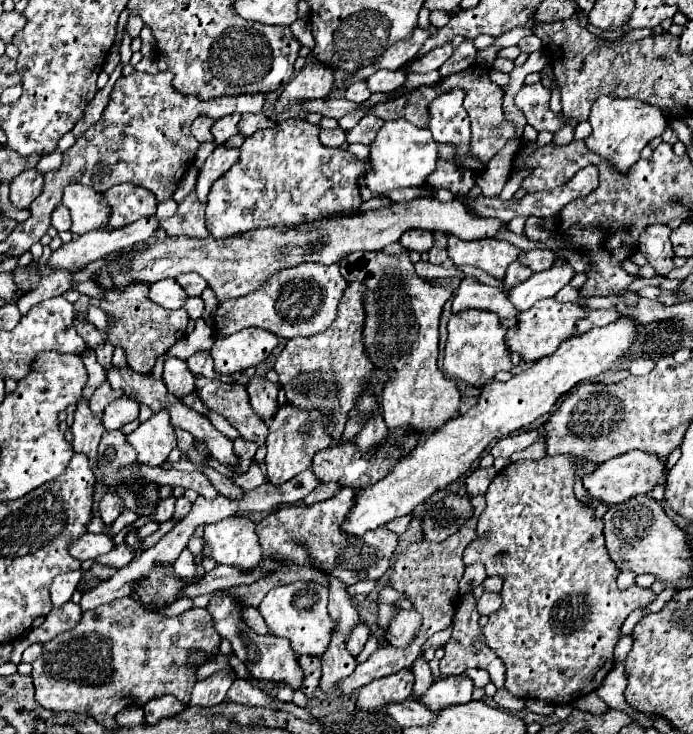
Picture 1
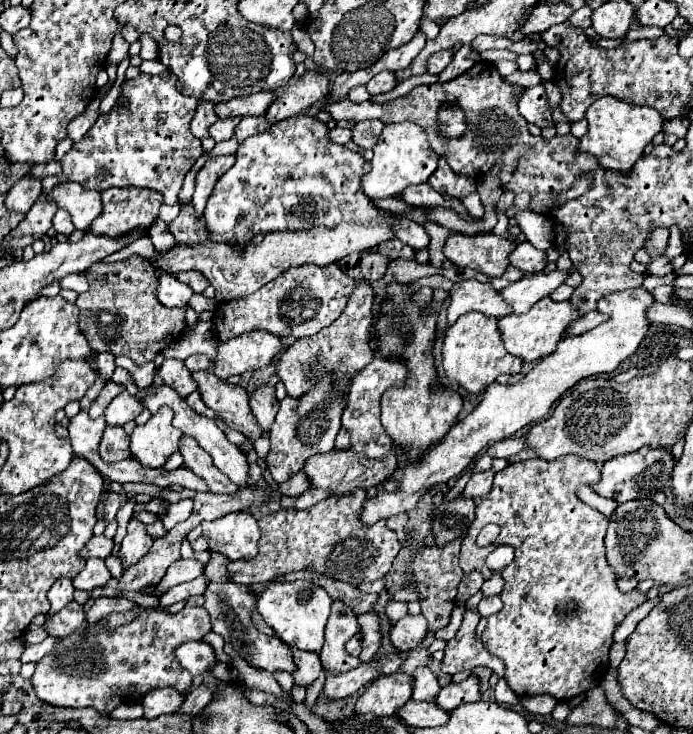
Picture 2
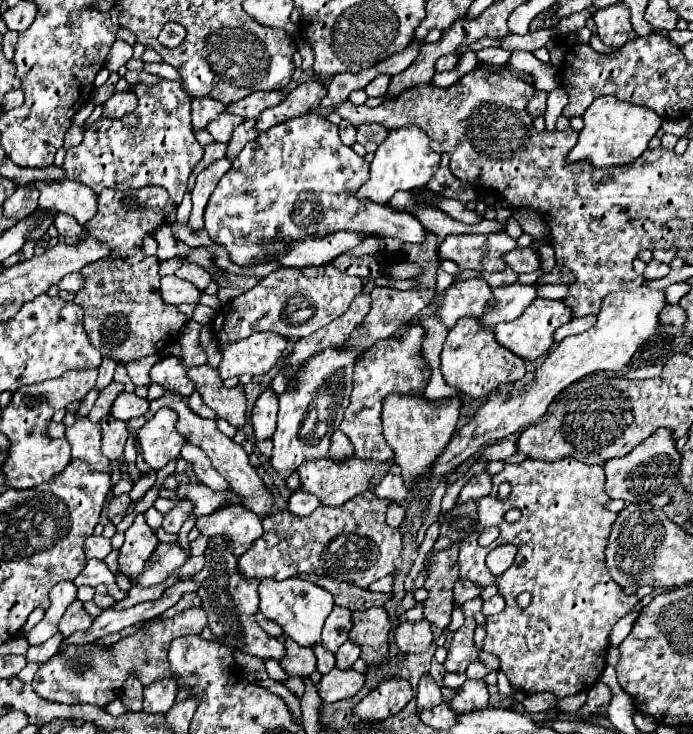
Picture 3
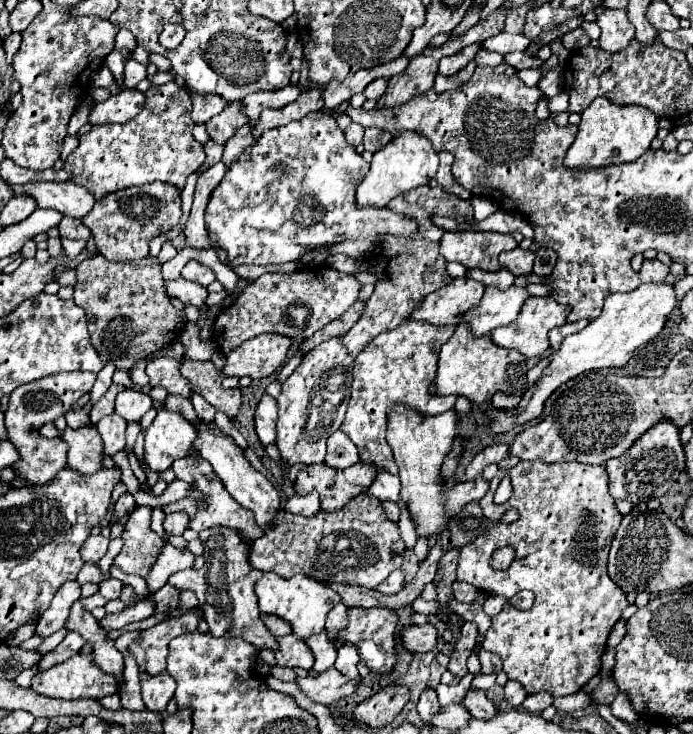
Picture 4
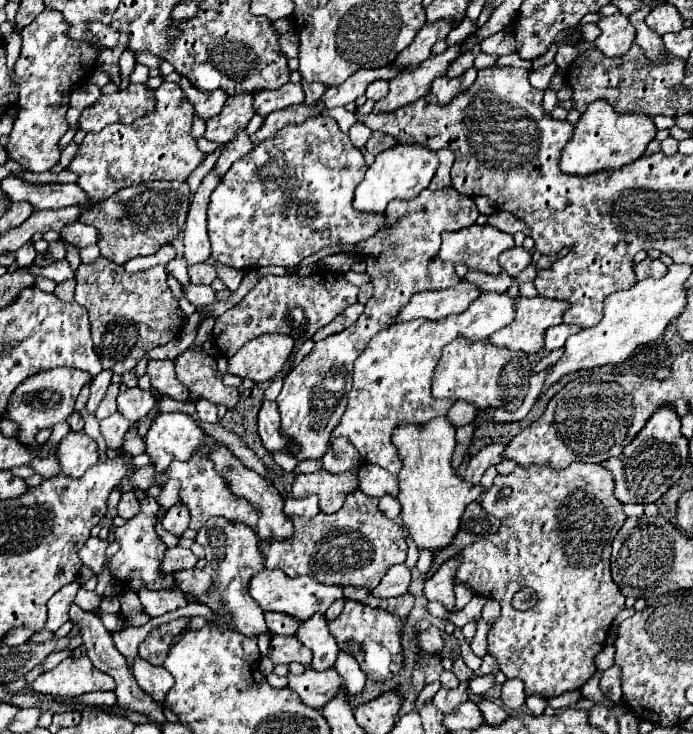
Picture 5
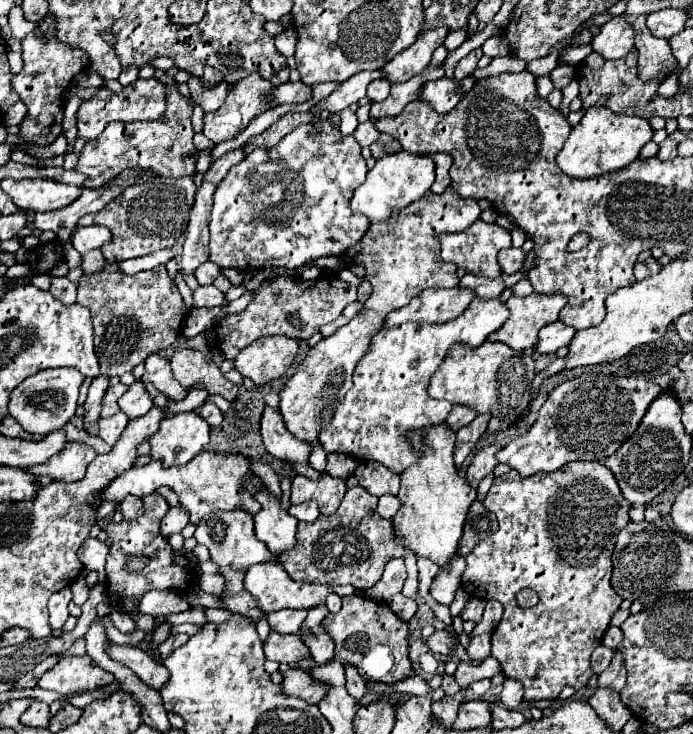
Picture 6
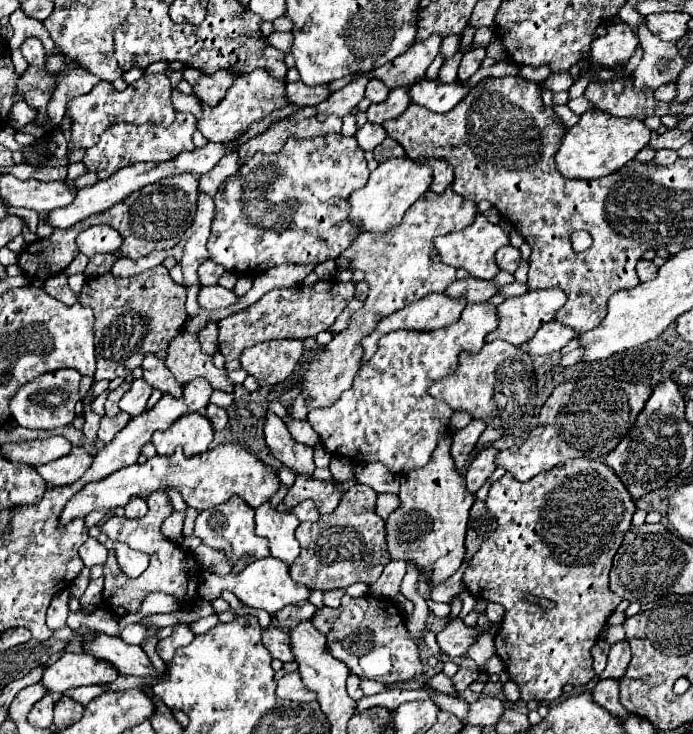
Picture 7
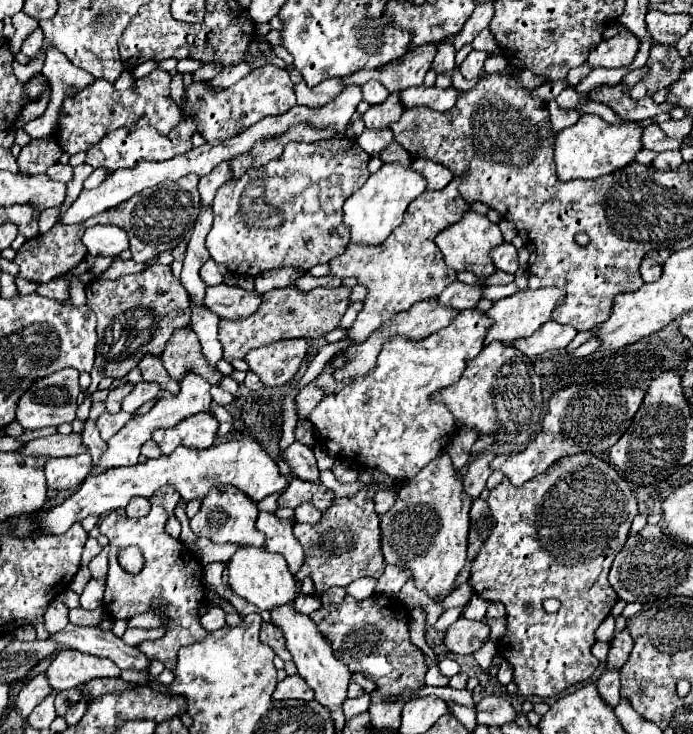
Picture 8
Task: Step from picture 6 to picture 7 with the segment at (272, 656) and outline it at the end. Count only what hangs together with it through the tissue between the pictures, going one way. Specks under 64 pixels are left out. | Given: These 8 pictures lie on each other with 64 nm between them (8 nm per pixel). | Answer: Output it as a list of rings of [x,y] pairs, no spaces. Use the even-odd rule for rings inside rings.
[[[268,626],[262,632],[262,644],[270,650],[272,658],[278,658],[282,662],[292,662],[294,660],[290,644],[288,644],[288,632],[284,632],[282,628]]]

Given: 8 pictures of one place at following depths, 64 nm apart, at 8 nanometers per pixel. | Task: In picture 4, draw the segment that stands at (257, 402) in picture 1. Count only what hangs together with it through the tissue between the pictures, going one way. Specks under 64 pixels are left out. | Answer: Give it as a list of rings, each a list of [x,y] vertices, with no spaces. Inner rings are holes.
[[[268,394],[262,396],[254,420],[256,420],[256,434],[264,446],[276,442],[276,418],[278,418],[278,406],[276,400]]]

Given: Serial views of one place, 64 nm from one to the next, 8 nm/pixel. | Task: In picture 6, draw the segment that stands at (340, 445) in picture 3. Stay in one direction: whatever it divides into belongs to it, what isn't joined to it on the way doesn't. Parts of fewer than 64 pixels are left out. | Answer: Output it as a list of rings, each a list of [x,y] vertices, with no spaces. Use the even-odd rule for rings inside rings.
[[[334,452],[334,454],[328,454],[326,472],[334,478],[350,478],[354,474],[356,466],[358,466],[358,460],[354,456]]]

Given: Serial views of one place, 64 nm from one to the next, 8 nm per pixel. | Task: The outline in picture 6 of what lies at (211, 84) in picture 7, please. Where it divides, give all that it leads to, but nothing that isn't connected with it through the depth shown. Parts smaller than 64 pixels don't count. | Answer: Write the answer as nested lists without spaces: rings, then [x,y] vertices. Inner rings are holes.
[[[191,77],[188,80],[188,86],[190,86],[192,102],[202,106],[204,112],[216,112],[222,106],[222,102],[226,100],[226,94],[228,94],[228,88],[230,88],[228,82],[218,82],[214,88],[208,88],[197,77]]]

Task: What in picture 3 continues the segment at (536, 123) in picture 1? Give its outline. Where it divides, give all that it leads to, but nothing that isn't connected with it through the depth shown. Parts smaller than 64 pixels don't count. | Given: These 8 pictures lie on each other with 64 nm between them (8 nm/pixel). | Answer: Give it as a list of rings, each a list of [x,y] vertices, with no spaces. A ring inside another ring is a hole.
[[[536,90],[536,94],[532,96],[532,100],[530,100],[530,104],[528,104],[528,112],[530,112],[530,116],[532,118],[536,118],[536,116],[540,116],[540,114],[544,114],[544,108],[546,108],[546,92],[540,92],[540,90]]]

